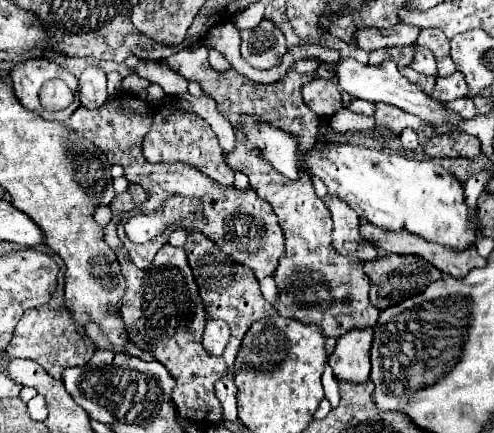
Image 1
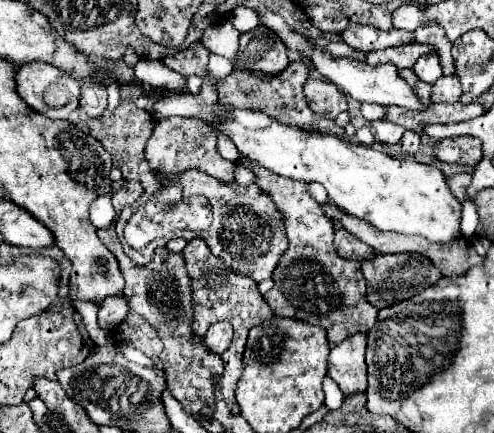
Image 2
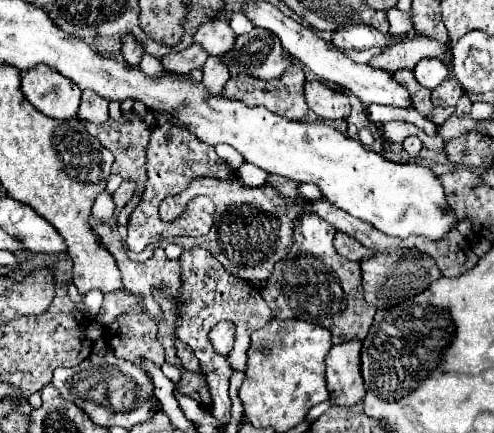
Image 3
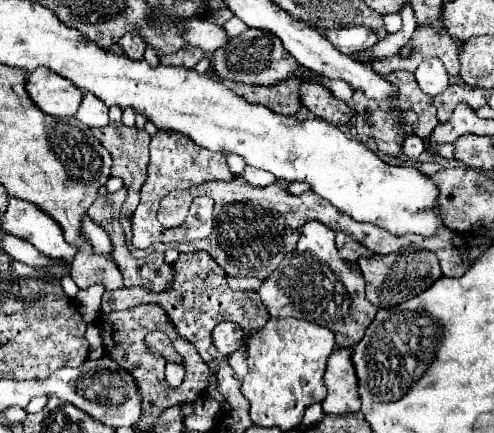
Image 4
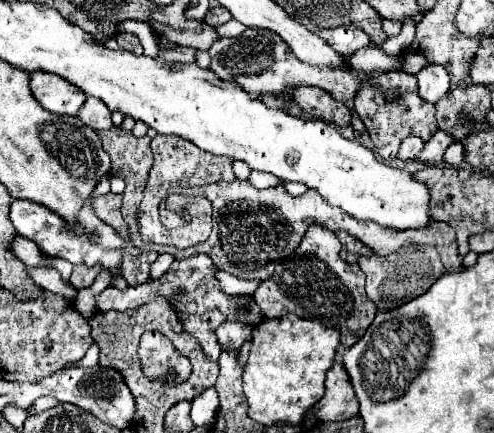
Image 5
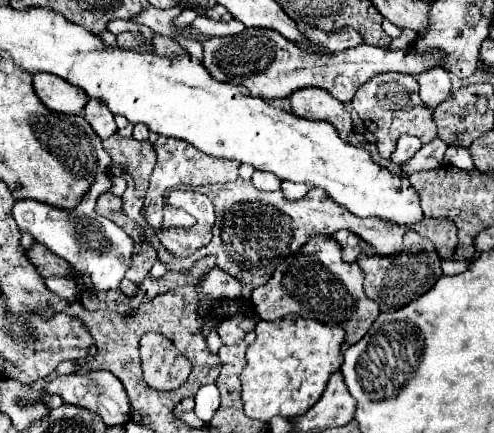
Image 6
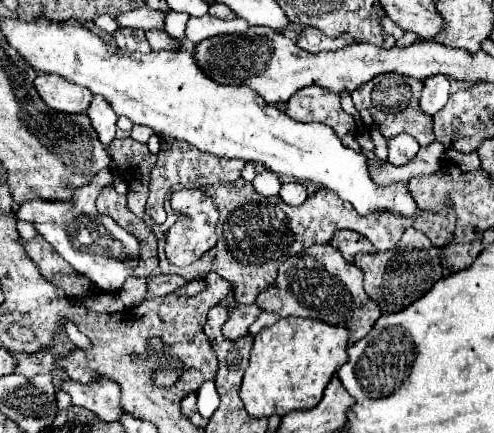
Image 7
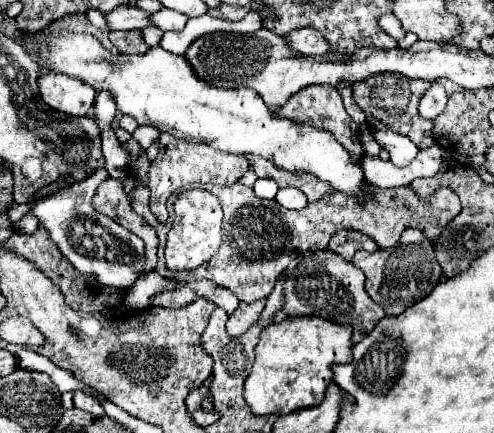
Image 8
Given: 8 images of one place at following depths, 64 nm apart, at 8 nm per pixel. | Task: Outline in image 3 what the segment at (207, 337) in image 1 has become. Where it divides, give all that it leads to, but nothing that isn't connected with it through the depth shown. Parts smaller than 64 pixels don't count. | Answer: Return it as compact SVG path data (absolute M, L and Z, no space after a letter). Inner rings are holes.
M220 322L212 328L210 332L210 340L212 340L212 346L218 354L228 354L232 350L232 344L234 344L234 324L232 322Z

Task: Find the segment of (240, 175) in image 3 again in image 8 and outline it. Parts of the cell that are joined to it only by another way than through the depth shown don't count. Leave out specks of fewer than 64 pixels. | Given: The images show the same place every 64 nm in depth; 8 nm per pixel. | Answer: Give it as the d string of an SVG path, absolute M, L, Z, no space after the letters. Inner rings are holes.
M260 178L260 180L256 180L256 184L254 184L254 192L256 192L258 198L268 200L268 198L274 198L274 196L276 196L278 186L276 186L276 182L270 180L270 178Z

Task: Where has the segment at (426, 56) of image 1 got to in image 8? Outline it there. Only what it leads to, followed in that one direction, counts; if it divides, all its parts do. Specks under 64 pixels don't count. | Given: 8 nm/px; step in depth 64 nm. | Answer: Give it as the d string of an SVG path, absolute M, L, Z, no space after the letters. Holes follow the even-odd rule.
M434 80L432 86L428 88L428 92L420 100L420 114L424 118L428 118L428 120L436 120L436 116L440 112L444 112L446 100L448 100L448 94L446 94L442 82L440 80Z

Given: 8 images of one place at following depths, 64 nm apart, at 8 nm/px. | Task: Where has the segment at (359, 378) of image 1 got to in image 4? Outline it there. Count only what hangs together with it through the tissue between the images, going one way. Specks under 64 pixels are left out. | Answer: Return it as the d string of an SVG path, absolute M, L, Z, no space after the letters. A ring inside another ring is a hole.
M342 348L338 352L332 352L328 358L328 368L324 374L324 384L328 388L328 396L322 402L324 414L340 416L360 410L358 380L350 354L350 348Z

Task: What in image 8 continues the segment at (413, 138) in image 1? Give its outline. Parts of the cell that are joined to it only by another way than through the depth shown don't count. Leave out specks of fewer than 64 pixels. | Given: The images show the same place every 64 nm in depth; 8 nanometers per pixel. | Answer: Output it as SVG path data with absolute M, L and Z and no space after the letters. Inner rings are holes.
M374 130L372 138L388 151L390 161L398 167L408 166L414 160L414 156L418 154L418 146L412 144L412 140L408 138L408 156L406 156L406 136L402 136L402 134Z

